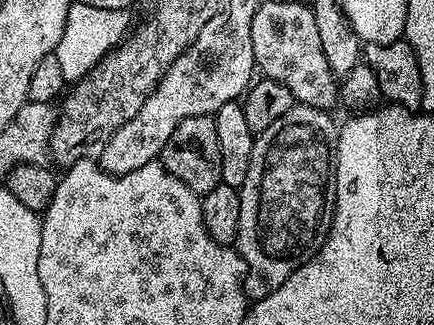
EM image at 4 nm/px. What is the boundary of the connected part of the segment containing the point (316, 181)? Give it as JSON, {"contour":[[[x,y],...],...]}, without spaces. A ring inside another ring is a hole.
{"contour":[[[295,104],[272,124],[272,128],[264,128],[264,132],[255,137],[252,164],[248,164],[248,176],[238,191],[240,228],[236,249],[246,262],[244,289],[247,299],[257,300],[276,292],[276,288],[280,288],[307,258],[313,258],[324,244],[327,229],[334,219],[334,204],[328,200],[328,191],[334,184],[334,150],[338,147],[339,132],[330,117],[325,110]]]}

